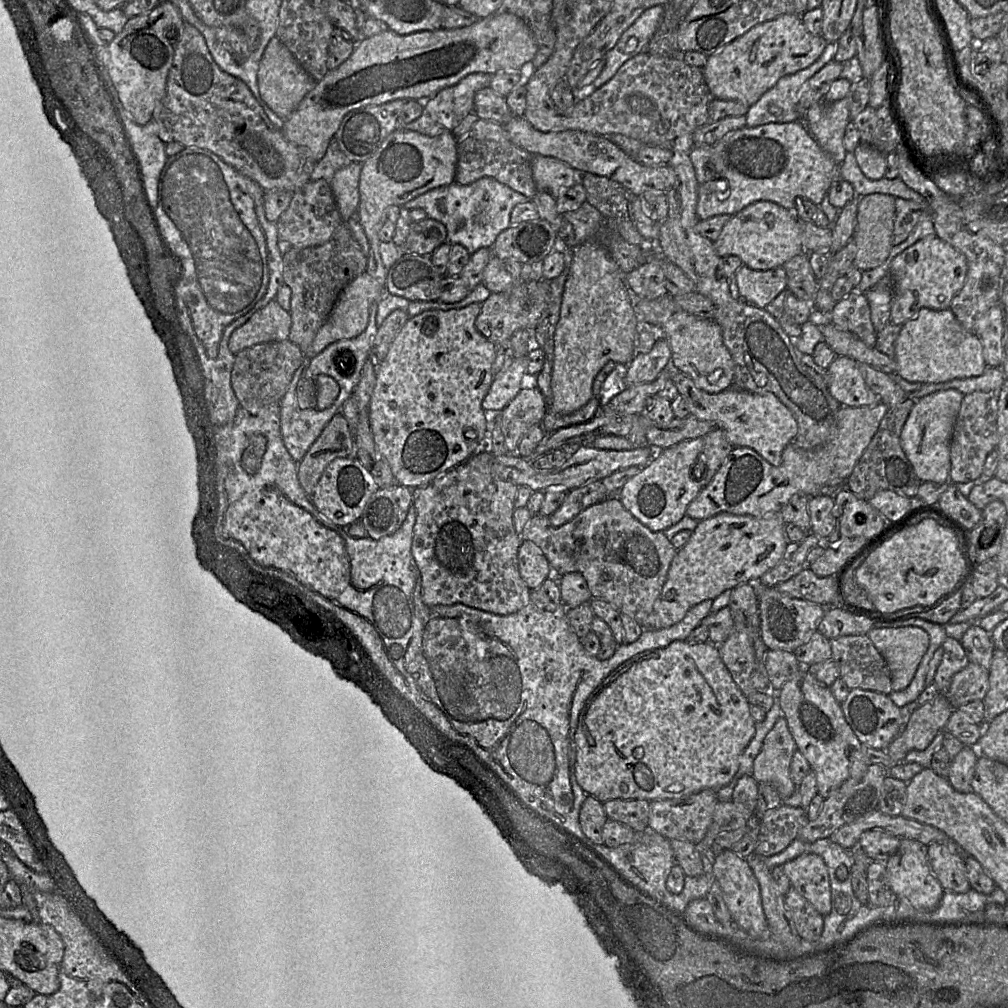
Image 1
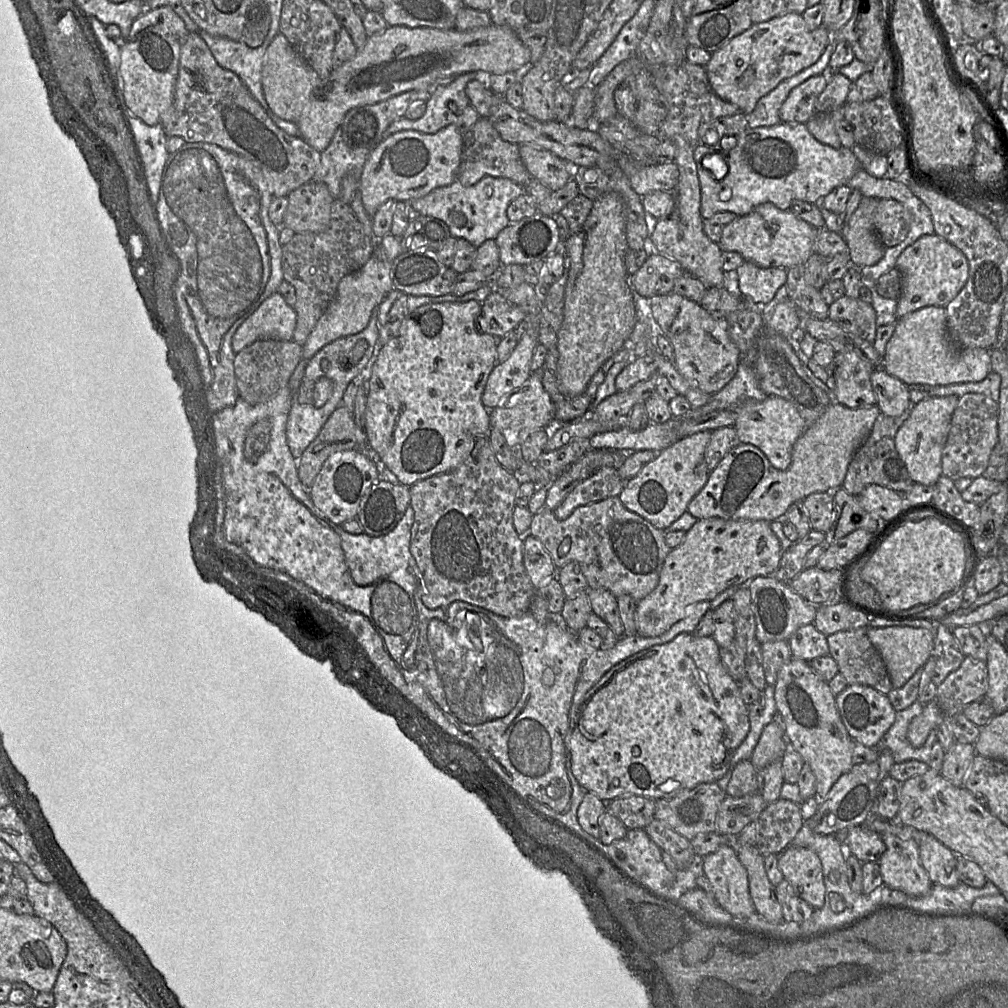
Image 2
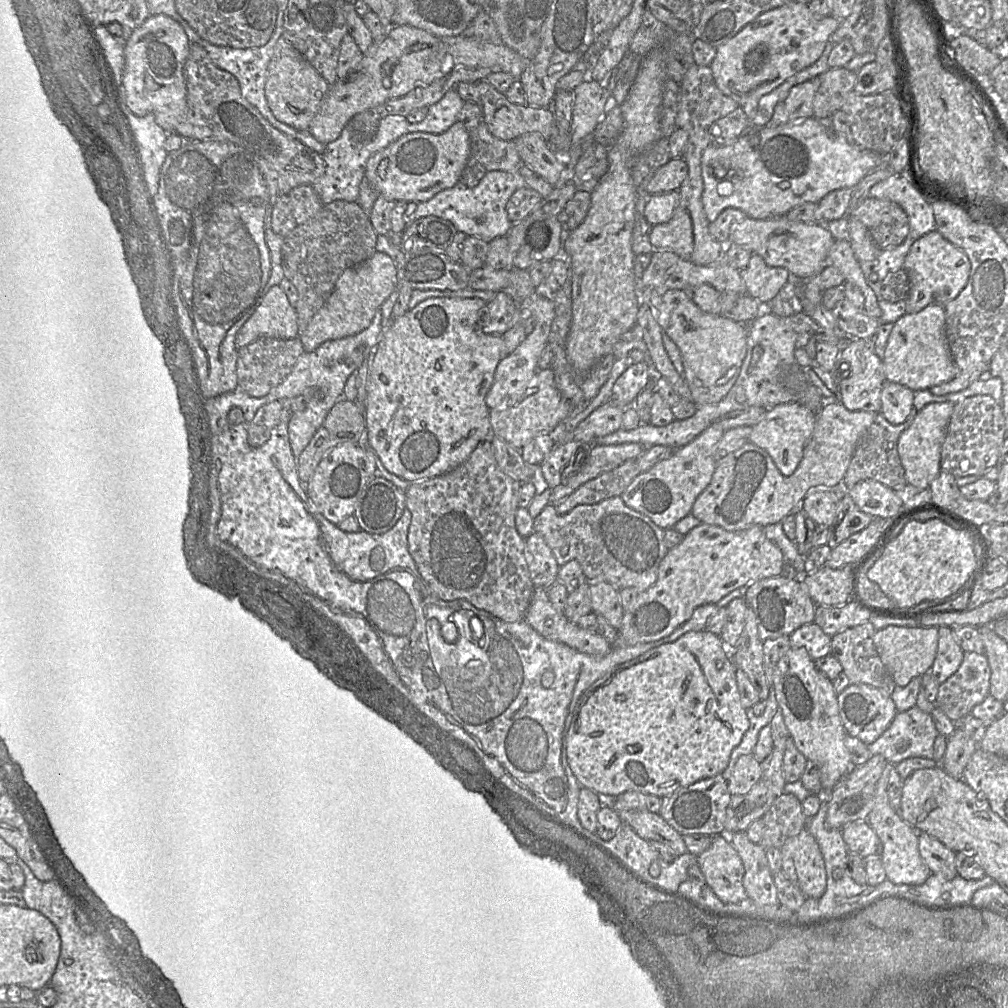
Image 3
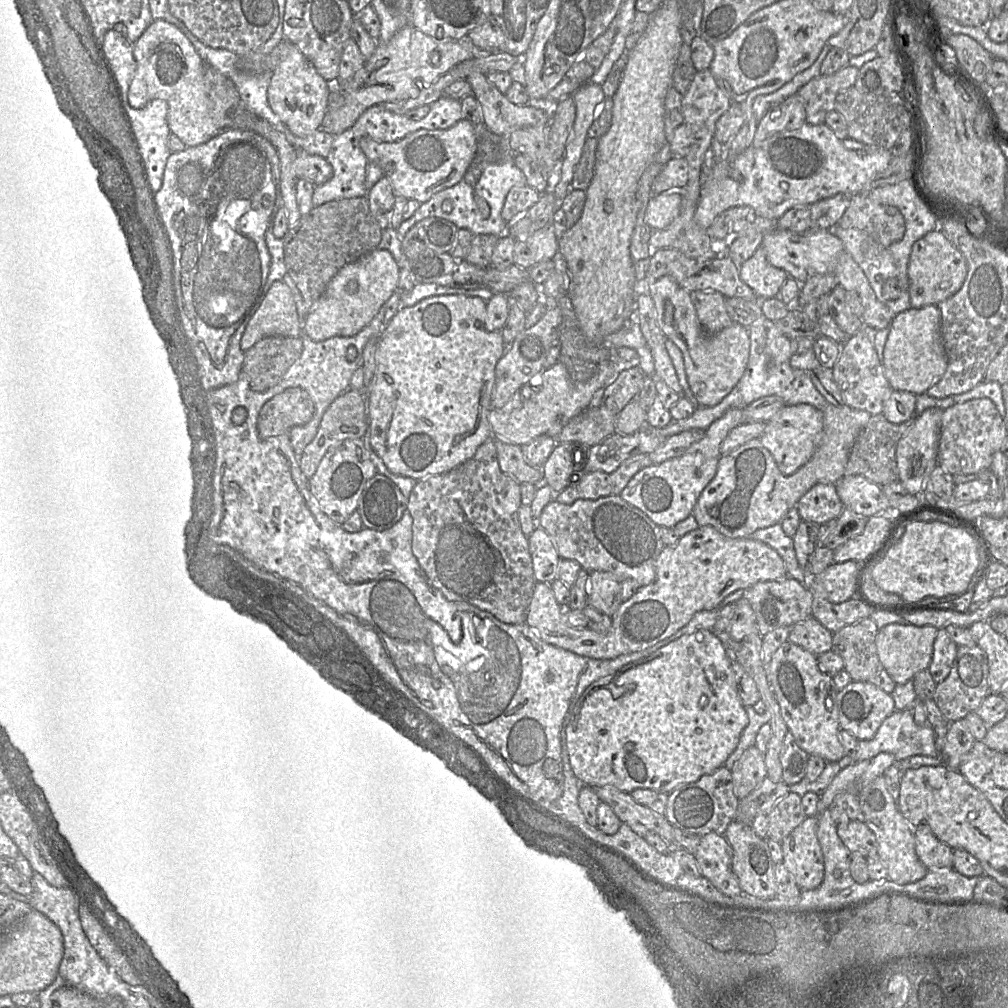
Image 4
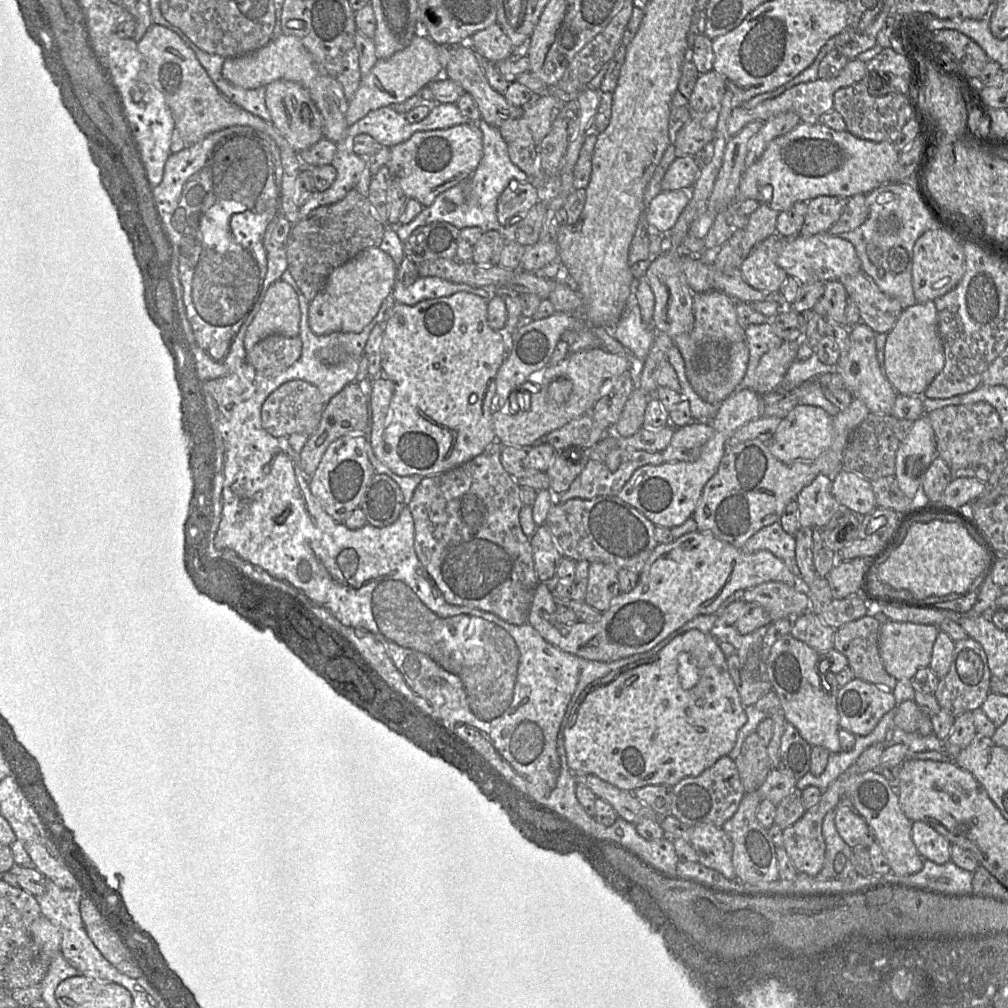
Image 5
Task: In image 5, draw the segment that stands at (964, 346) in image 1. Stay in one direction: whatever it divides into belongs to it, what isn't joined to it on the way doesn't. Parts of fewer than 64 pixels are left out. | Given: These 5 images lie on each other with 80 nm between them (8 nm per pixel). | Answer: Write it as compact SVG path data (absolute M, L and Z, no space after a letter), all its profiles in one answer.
M934 301L916 303L903 310L888 333L884 358L884 374L897 394L924 394L945 365L944 347L938 331L938 315Z

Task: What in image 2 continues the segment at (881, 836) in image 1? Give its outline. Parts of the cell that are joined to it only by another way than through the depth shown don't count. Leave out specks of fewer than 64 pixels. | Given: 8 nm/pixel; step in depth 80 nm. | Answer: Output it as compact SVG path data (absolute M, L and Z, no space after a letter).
M856 826L846 831L846 851L862 863L878 862L885 850L881 835L865 826Z

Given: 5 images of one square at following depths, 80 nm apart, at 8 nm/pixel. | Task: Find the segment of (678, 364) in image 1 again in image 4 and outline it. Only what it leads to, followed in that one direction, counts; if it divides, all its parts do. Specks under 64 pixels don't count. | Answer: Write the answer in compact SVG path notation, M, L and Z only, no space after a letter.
M662 276L655 280L649 280L645 287L654 301L656 322L663 334L673 341L680 349L689 387L700 406L715 406L726 397L744 374L749 361L750 339L748 328L733 323L720 332L708 335L702 328L696 313L691 294L682 288L671 276Z

